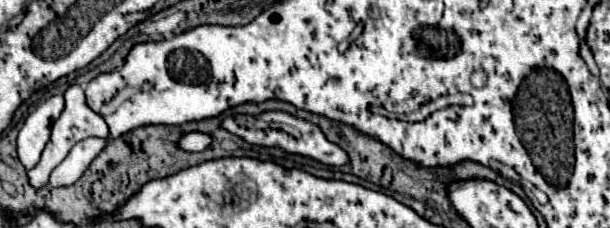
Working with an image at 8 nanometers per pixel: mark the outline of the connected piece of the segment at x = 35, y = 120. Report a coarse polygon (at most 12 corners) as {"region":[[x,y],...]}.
{"region":[[58,94],[40,104],[18,132],[18,158],[32,170],[64,110]]}

